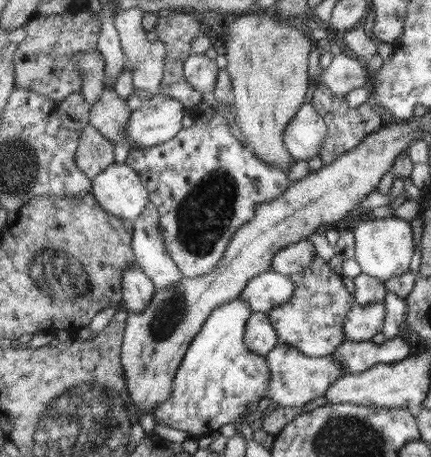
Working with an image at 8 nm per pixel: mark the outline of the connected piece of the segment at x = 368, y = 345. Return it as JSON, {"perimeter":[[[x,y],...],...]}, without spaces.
{"perimeter":[[[395,336],[376,344],[373,341],[355,341],[347,338],[337,351],[331,353],[345,373],[357,374],[378,363],[395,363],[413,353],[413,345],[403,337]]]}

